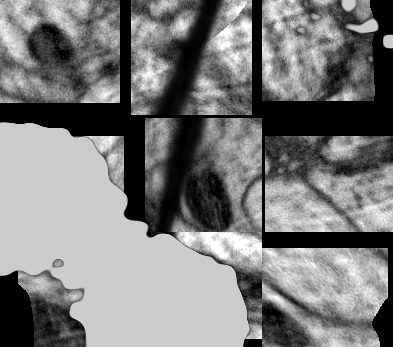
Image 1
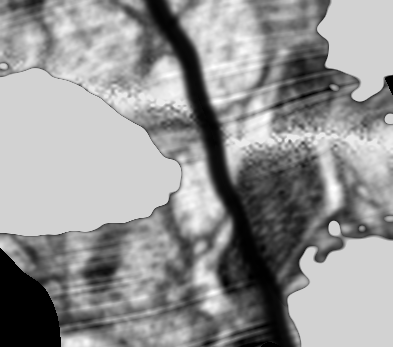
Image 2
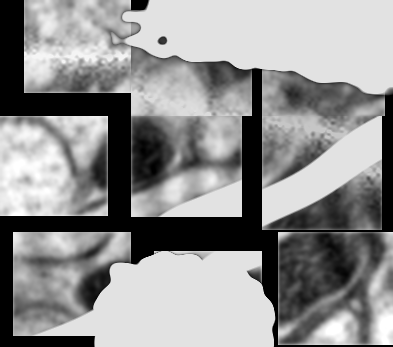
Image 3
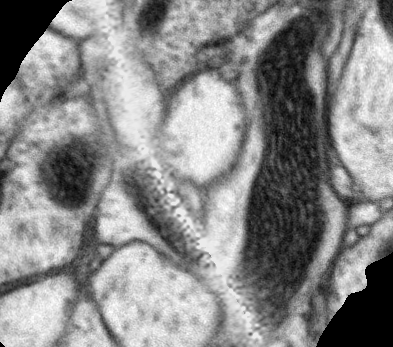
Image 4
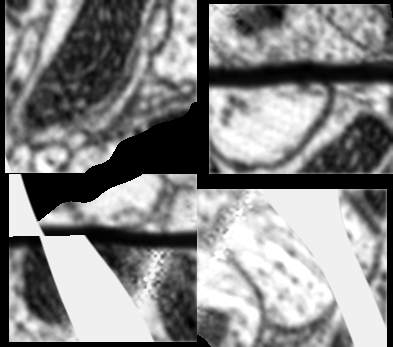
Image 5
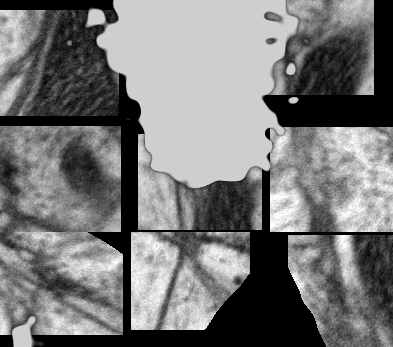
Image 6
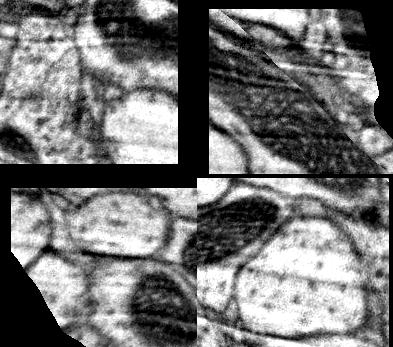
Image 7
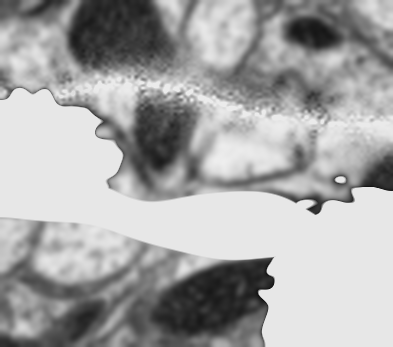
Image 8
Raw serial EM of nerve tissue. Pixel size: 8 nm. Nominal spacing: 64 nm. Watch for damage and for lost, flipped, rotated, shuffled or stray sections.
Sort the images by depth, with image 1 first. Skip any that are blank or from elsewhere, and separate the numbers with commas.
1, 3, 6, 2, 4, 7, 5, 8

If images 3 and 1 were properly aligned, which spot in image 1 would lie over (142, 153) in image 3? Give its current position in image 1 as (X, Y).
(205, 194)

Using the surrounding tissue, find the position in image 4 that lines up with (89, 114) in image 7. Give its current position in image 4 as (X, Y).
(212, 55)

